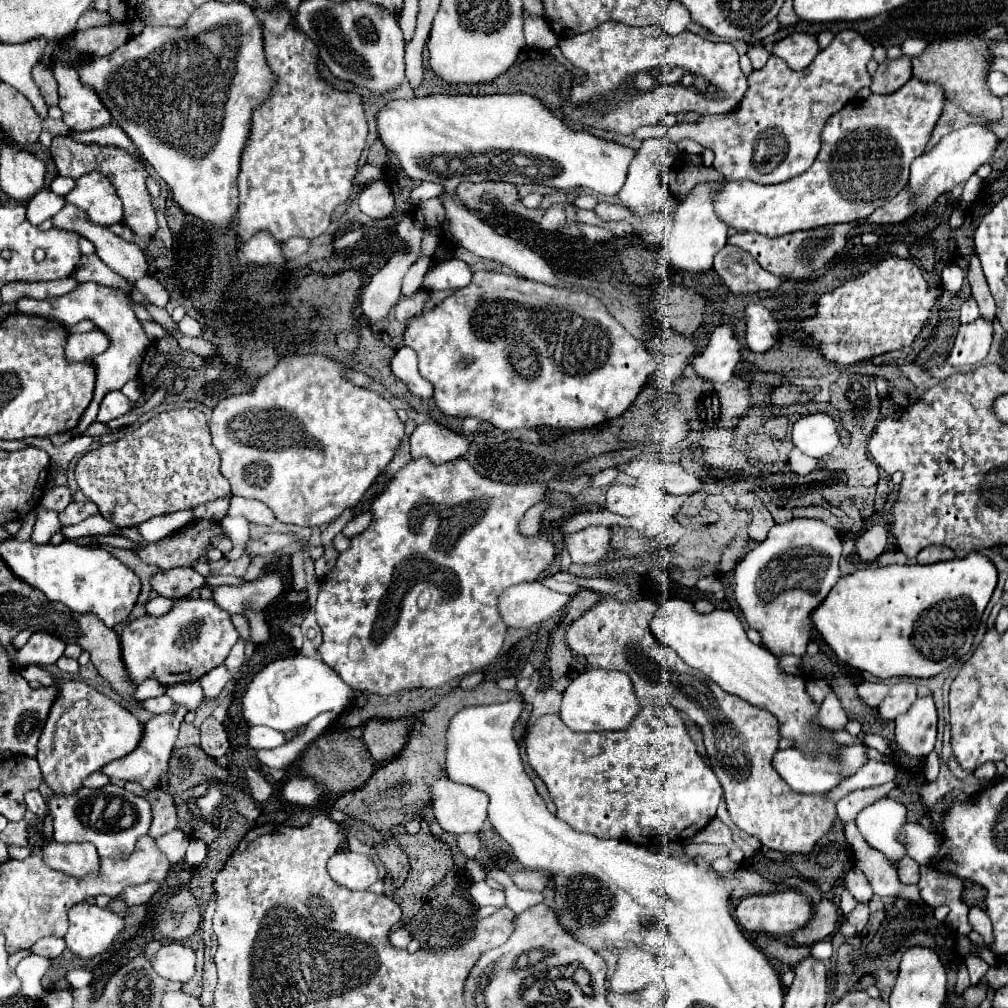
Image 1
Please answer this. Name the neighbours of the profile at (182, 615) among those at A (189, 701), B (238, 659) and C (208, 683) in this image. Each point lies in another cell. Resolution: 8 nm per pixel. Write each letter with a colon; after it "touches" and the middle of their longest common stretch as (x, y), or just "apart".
A: touches (183, 682)
B: touches (229, 651)
C: touches (211, 669)

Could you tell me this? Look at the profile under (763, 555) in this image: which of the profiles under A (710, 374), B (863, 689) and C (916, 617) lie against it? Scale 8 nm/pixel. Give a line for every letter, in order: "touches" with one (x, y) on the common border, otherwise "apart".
A: apart
B: apart
C: touches (821, 601)

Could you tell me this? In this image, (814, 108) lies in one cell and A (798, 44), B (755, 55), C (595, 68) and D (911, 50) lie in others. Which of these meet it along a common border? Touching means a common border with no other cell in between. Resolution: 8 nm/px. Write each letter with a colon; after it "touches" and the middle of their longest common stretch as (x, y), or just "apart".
A: touches (791, 67)
B: touches (764, 65)
C: touches (731, 108)
D: apart

